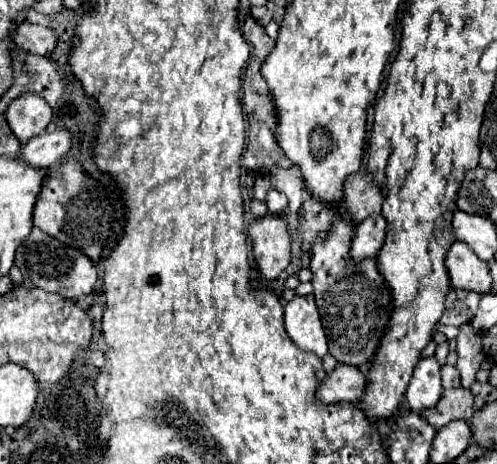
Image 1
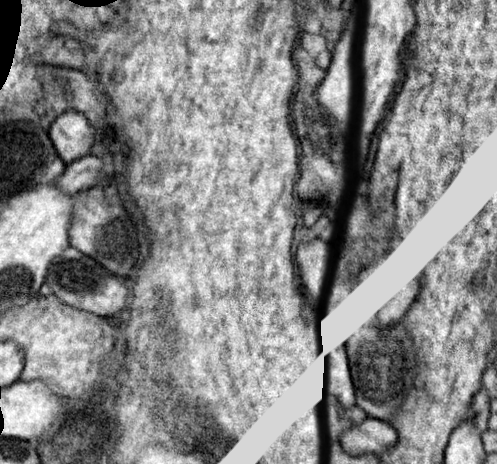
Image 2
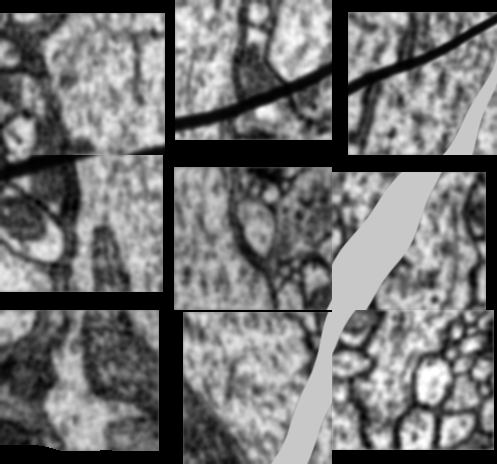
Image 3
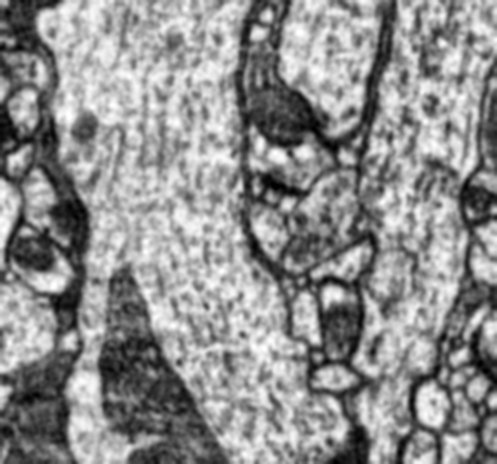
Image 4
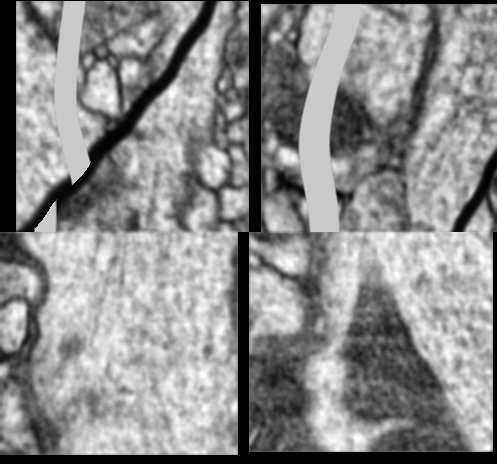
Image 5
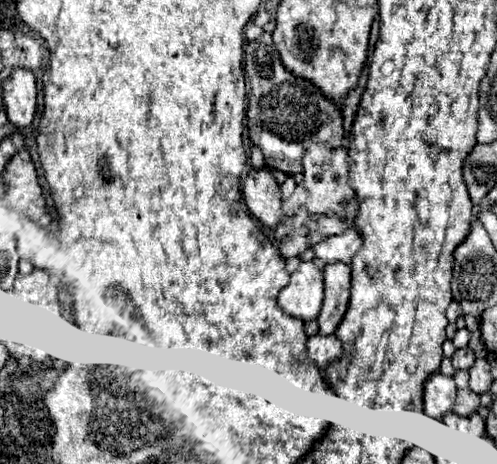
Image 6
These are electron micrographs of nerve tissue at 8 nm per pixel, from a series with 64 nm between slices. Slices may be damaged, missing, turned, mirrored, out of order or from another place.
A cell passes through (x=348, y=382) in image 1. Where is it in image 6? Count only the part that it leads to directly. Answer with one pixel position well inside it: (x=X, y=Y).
(x=324, y=350)

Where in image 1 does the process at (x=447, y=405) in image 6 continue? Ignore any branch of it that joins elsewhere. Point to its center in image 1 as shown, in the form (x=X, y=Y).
(x=425, y=389)

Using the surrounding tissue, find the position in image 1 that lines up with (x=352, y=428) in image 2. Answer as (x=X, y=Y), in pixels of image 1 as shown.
(x=325, y=377)

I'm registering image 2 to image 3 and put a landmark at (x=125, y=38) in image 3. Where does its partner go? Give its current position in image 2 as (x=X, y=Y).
(x=178, y=41)

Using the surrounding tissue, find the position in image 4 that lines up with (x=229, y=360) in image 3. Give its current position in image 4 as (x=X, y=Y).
(x=230, y=374)

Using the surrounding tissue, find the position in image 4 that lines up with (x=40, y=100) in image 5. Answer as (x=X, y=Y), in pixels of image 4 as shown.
(x=262, y=330)

